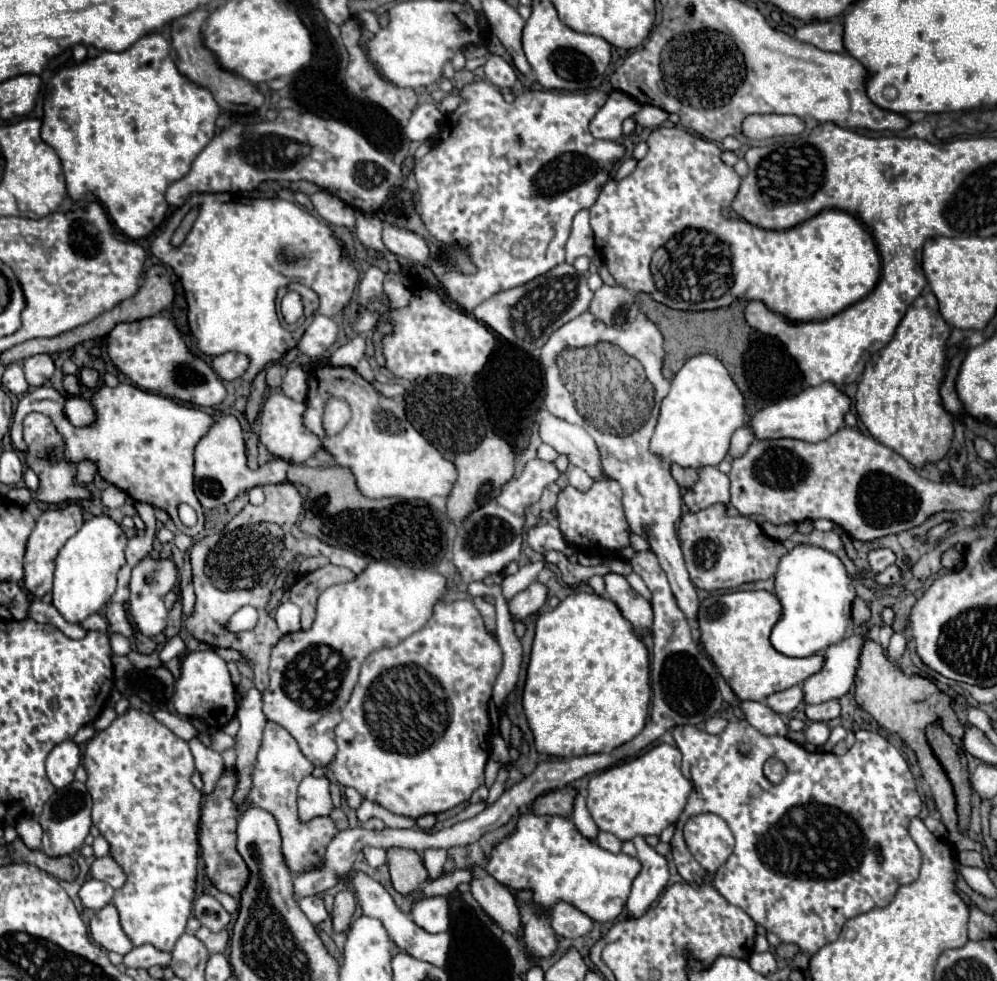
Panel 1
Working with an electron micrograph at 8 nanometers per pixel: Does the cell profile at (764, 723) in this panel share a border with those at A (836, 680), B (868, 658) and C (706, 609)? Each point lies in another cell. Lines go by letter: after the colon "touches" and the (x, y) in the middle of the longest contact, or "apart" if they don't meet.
A: apart
B: apart
C: touches (748, 699)

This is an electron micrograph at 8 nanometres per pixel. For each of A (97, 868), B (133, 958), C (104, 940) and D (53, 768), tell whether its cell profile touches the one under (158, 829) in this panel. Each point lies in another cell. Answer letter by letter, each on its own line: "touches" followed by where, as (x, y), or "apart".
A: touches (121, 868)
B: touches (154, 947)
C: touches (120, 924)
D: touches (81, 755)

